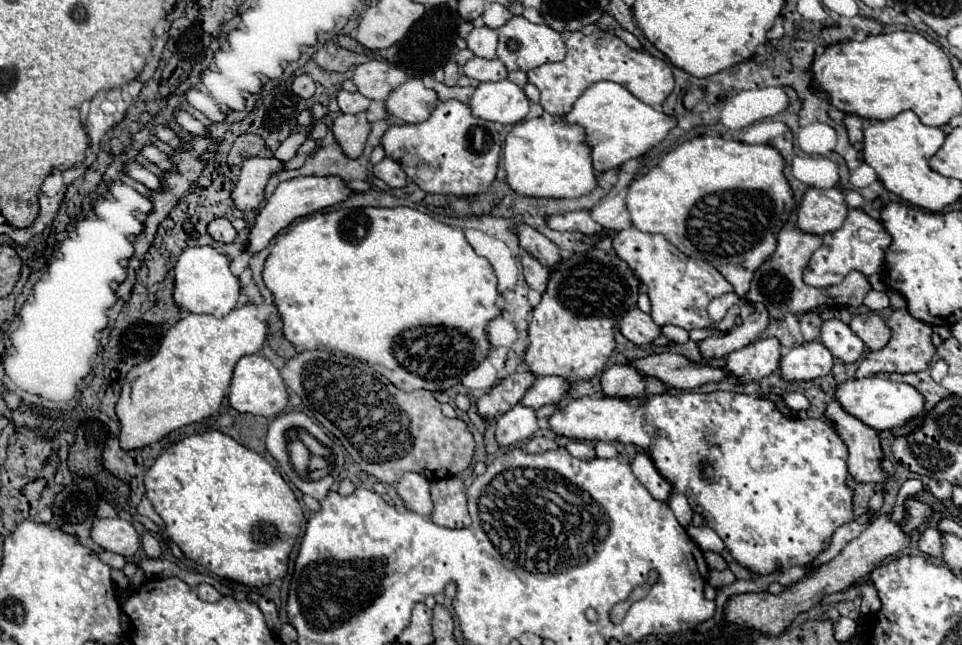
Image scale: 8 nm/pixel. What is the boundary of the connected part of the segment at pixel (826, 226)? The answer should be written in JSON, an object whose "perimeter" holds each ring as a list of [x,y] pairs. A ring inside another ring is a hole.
{"perimeter":[[[808,189],[798,205],[798,229],[812,235],[826,235],[842,227],[848,207],[844,193],[832,189]]]}

